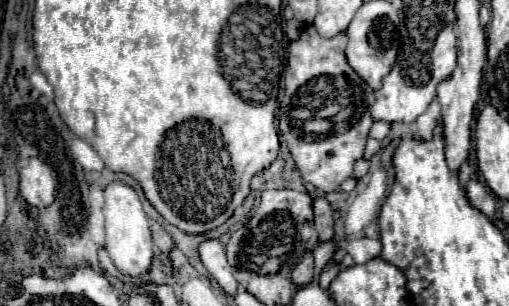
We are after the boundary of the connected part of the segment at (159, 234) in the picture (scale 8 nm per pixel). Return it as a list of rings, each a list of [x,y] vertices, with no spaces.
[[[152,223],[152,237],[154,237],[156,247],[158,247],[162,253],[170,253],[170,251],[174,249],[174,243],[172,243],[170,235],[168,235],[158,223]]]

